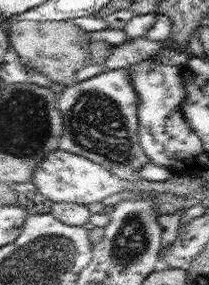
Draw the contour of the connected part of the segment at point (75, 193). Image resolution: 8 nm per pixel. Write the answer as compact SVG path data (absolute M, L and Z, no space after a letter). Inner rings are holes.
M62 148L51 151L47 158L36 168L32 182L52 202L69 202L88 205L101 202L102 199L126 191L132 187L132 182L122 179L111 168L102 163L88 159L75 152L64 151Z

